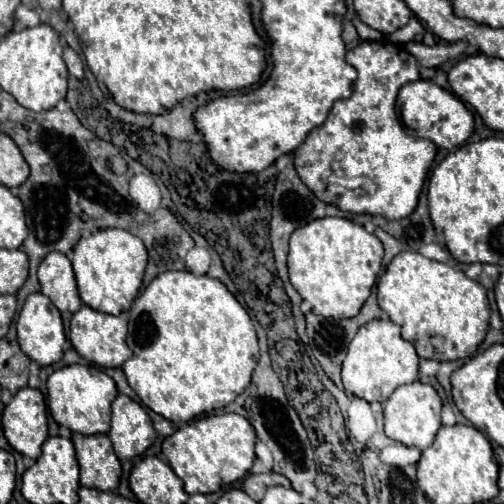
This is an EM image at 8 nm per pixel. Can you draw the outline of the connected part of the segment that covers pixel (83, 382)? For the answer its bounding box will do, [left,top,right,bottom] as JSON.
[48,364,118,434]

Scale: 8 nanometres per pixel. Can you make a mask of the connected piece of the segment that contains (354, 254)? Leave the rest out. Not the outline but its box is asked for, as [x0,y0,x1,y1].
[288,218,382,318]

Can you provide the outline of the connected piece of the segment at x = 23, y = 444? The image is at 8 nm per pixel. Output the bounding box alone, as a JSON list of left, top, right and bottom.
[2,388,48,458]

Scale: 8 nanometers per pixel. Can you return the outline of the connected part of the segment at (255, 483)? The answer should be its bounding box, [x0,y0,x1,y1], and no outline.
[242,472,290,502]

